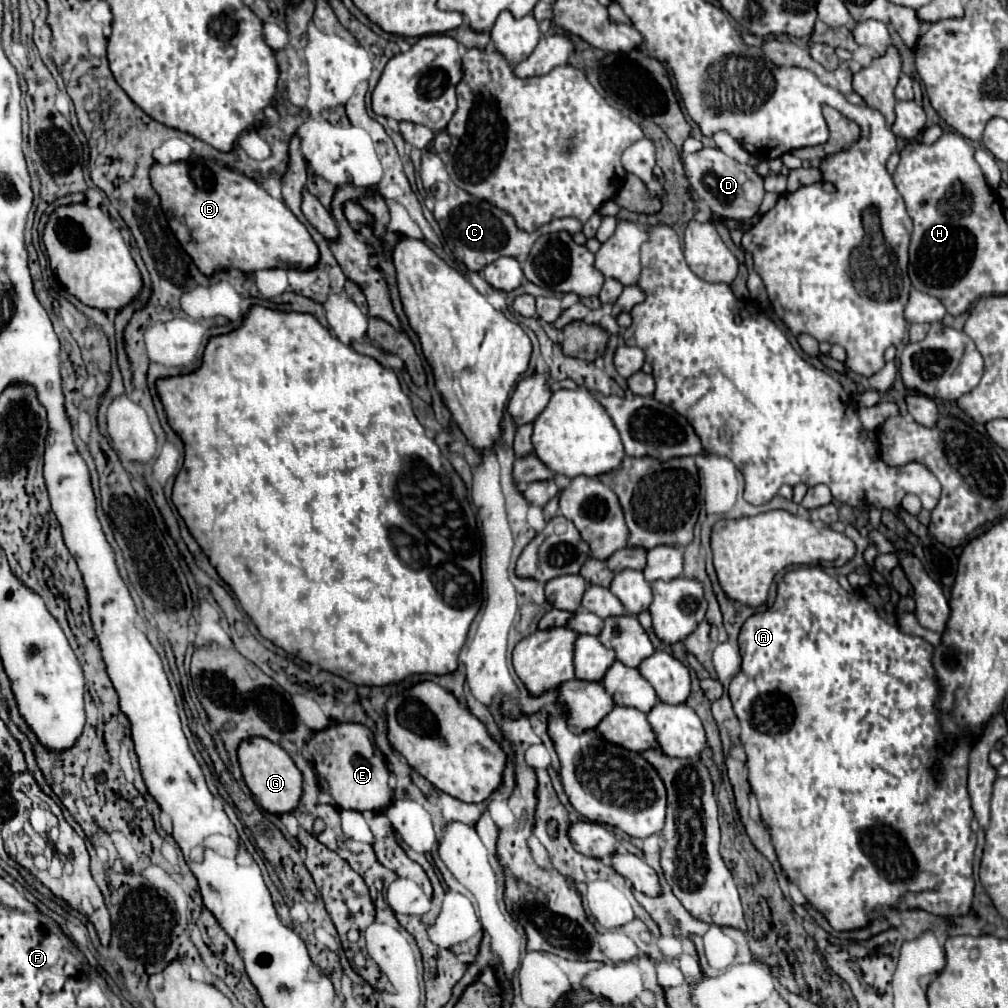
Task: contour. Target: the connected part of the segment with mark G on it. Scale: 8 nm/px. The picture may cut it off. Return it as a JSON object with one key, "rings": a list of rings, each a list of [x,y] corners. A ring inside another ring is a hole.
{"rings":[[[260,736],[242,740],[238,746],[238,762],[246,786],[266,812],[282,814],[282,812],[292,812],[294,806],[298,806],[298,800],[302,796],[302,774],[298,772],[288,752],[282,750],[278,744]]]}

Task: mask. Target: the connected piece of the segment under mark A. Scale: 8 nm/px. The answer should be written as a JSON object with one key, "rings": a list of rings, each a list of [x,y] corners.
{"rings":[[[800,566],[784,574],[778,582],[776,602],[764,612],[752,614],[738,636],[742,670],[732,678],[728,694],[734,714],[740,722],[740,740],[746,752],[746,768],[750,788],[760,804],[762,820],[772,838],[778,862],[784,868],[788,880],[792,880],[806,900],[820,910],[834,930],[852,930],[868,924],[868,912],[876,908],[896,906],[904,892],[922,892],[936,888],[962,888],[968,896],[974,890],[972,878],[972,858],[974,858],[974,832],[970,820],[974,818],[970,796],[968,796],[968,754],[972,742],[966,738],[954,738],[952,754],[944,756],[942,768],[942,790],[938,790],[932,766],[936,760],[936,744],[944,742],[940,738],[940,722],[934,714],[934,702],[938,698],[938,686],[932,668],[932,644],[924,638],[900,632],[894,624],[888,624],[878,616],[872,604],[864,600],[858,592],[846,592],[832,576],[828,576],[821,566]]]}

